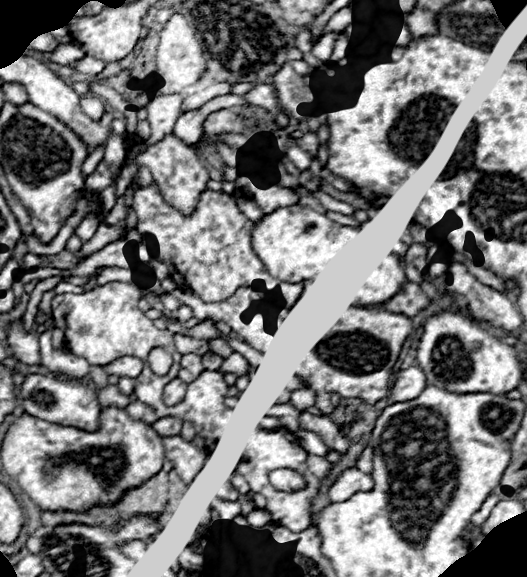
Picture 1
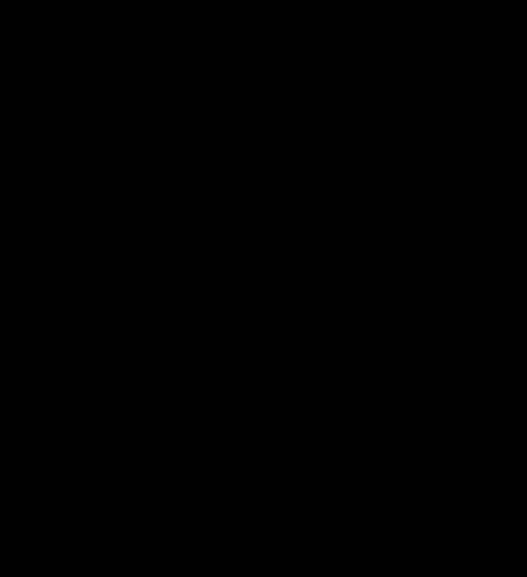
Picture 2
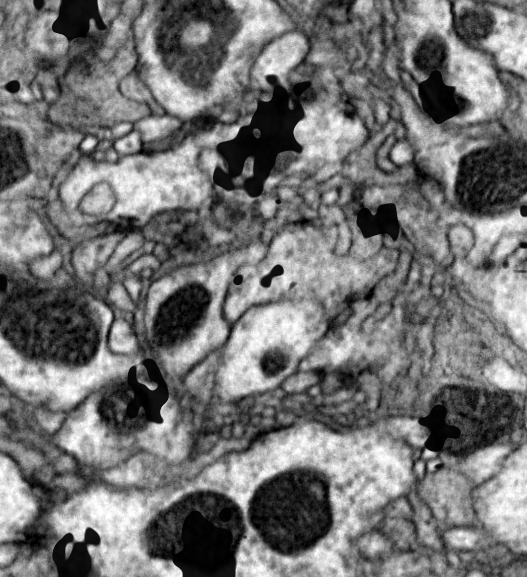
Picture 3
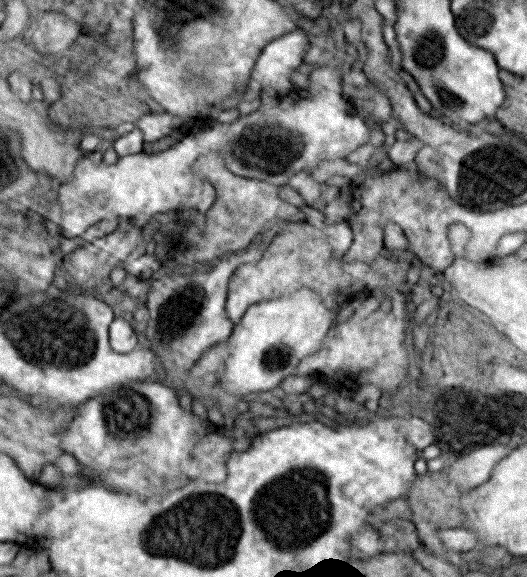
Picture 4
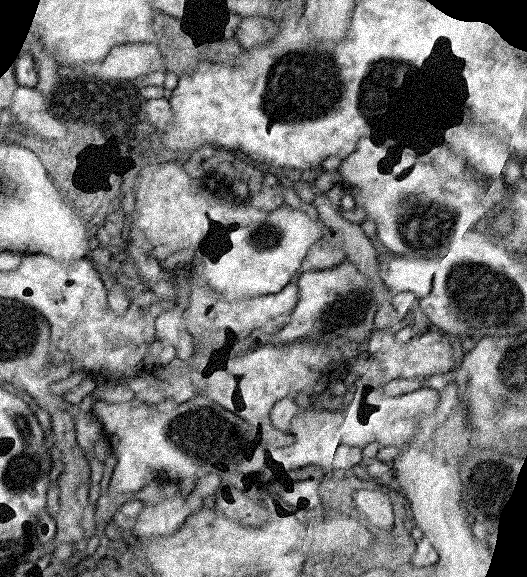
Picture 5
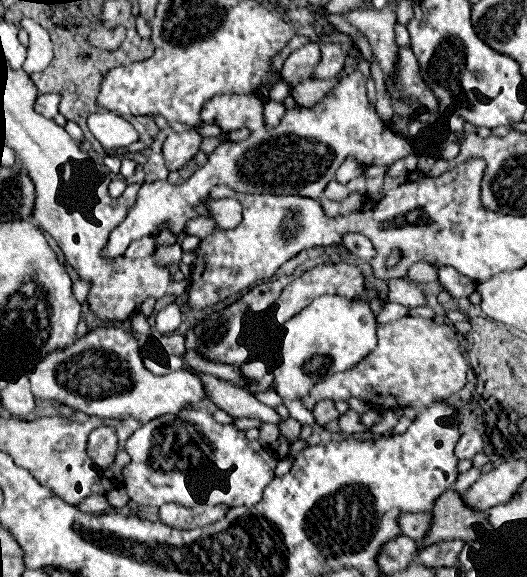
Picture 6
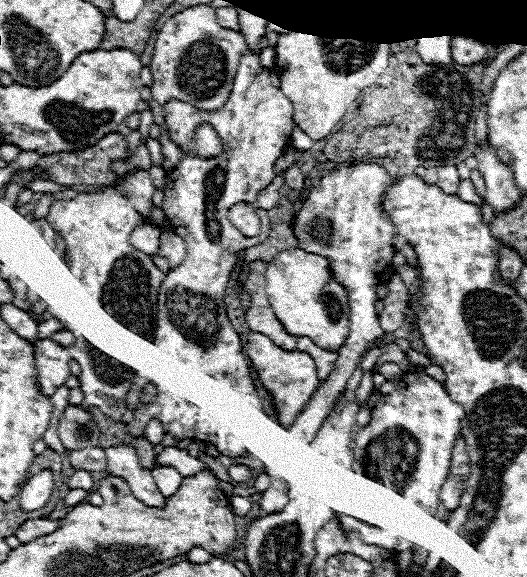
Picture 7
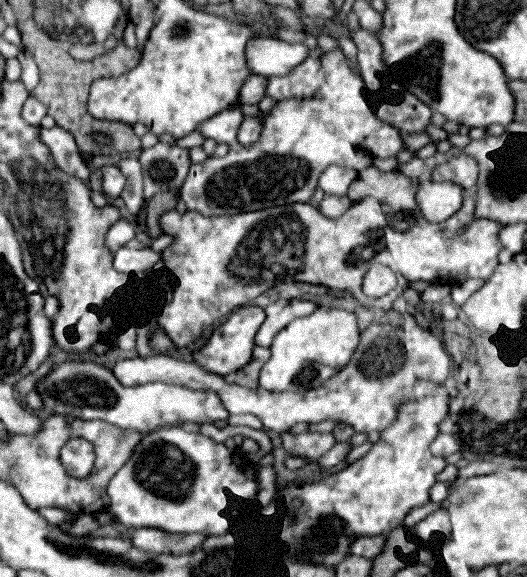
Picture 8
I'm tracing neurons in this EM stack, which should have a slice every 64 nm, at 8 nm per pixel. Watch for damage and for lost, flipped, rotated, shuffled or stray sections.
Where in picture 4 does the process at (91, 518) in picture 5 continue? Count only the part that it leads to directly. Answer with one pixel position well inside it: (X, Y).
(353, 29)

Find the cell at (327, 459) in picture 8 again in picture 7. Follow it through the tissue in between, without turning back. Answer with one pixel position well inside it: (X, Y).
(410, 275)

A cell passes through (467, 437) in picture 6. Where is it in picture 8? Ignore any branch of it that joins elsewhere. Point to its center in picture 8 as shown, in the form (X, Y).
(445, 446)

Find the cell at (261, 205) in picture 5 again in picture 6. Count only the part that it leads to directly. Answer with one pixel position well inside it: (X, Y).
(325, 411)

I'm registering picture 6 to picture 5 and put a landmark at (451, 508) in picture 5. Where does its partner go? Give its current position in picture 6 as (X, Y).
(40, 160)

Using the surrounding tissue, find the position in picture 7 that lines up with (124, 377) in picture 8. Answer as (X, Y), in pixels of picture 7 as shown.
(278, 507)

